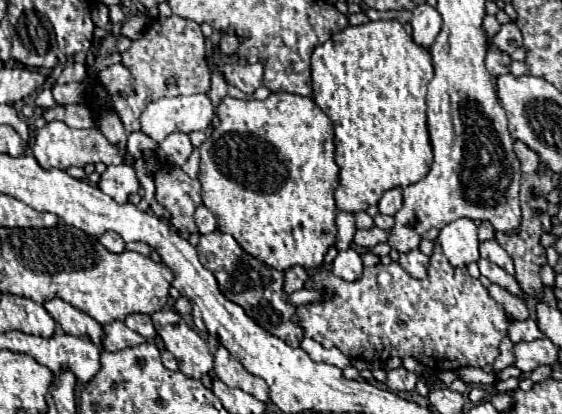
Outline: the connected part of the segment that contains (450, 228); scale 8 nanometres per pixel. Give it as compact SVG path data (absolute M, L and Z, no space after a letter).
M456 219L440 229L438 241L444 255L454 267L470 265L478 261L478 227L472 219Z

